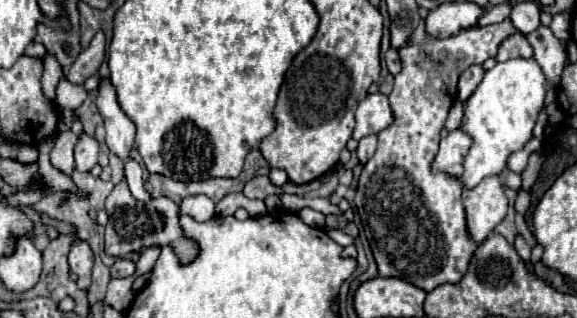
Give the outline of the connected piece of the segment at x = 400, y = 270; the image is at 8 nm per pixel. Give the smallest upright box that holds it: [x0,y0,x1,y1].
[355,19,517,291]

